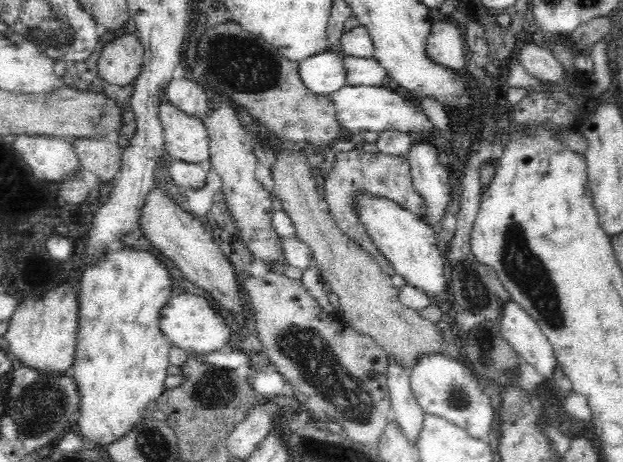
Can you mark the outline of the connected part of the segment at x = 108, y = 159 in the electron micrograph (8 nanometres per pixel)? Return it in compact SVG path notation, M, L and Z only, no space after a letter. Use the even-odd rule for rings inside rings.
M103 138L103 140L75 140L73 147L81 168L89 170L97 176L106 186L106 182L113 180L121 170L121 158L123 148L115 138Z

